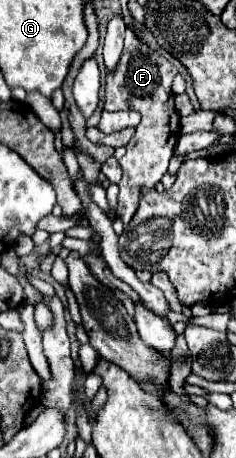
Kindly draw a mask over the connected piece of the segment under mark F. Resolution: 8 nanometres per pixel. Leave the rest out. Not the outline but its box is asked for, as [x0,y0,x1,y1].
[106,31,180,225]

